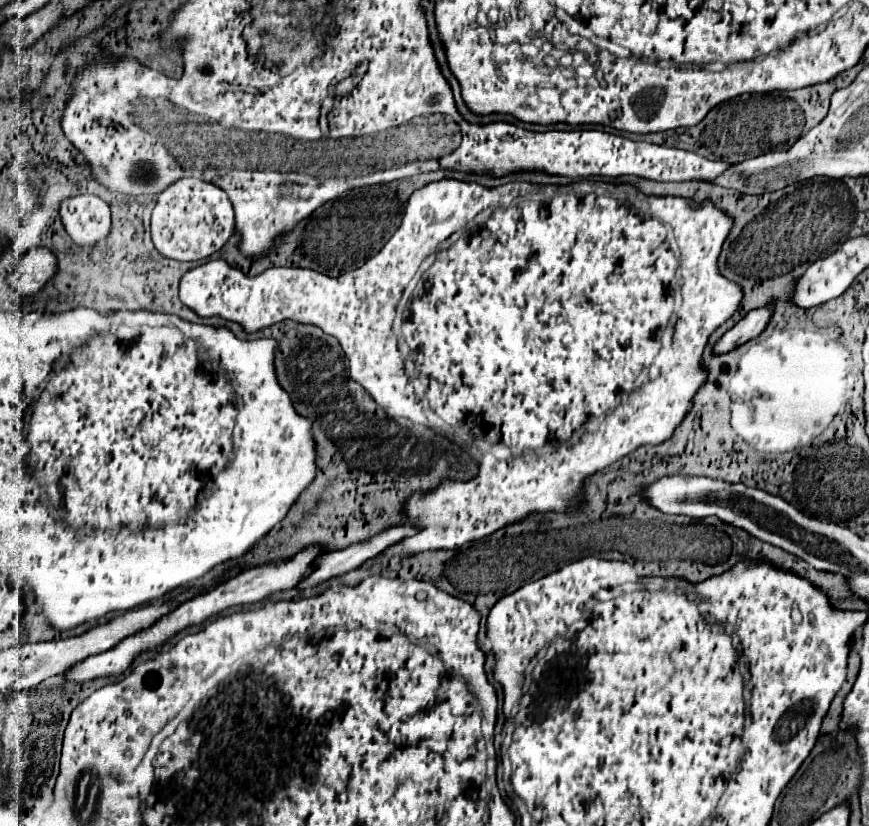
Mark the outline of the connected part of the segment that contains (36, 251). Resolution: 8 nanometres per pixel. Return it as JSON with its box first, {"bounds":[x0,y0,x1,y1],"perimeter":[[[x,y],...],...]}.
{"bounds":[6,247,58,295],"perimeter":[[[32,247],[18,261],[16,269],[8,275],[6,283],[12,289],[22,285],[22,295],[36,295],[56,275],[58,259],[48,247]]]}

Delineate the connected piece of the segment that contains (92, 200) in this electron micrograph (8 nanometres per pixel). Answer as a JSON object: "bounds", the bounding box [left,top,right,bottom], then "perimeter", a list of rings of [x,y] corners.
{"bounds":[60,195,110,247],"perimeter":[[[76,195],[60,201],[60,219],[66,233],[80,247],[94,247],[110,235],[110,207],[98,195]]]}

